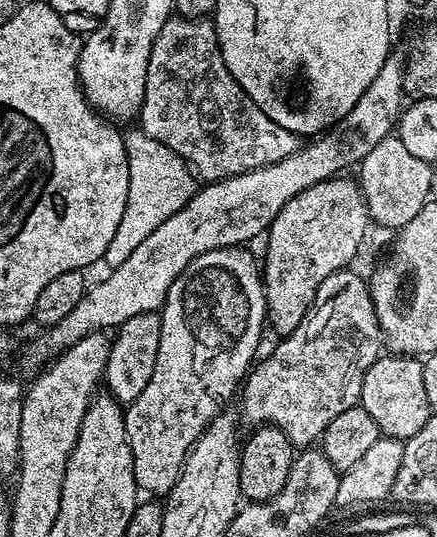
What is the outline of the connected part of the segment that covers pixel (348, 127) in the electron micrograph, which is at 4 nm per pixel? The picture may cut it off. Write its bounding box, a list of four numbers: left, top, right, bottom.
[26,53,405,368]

